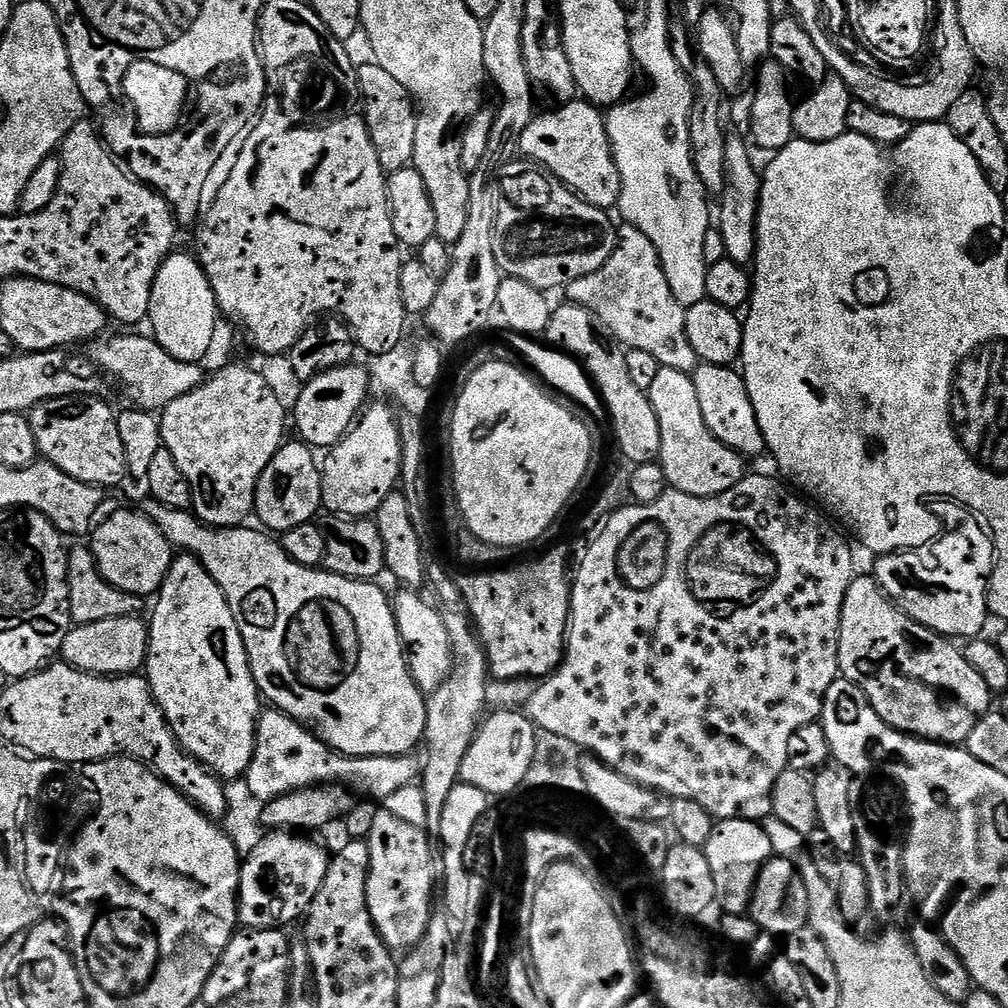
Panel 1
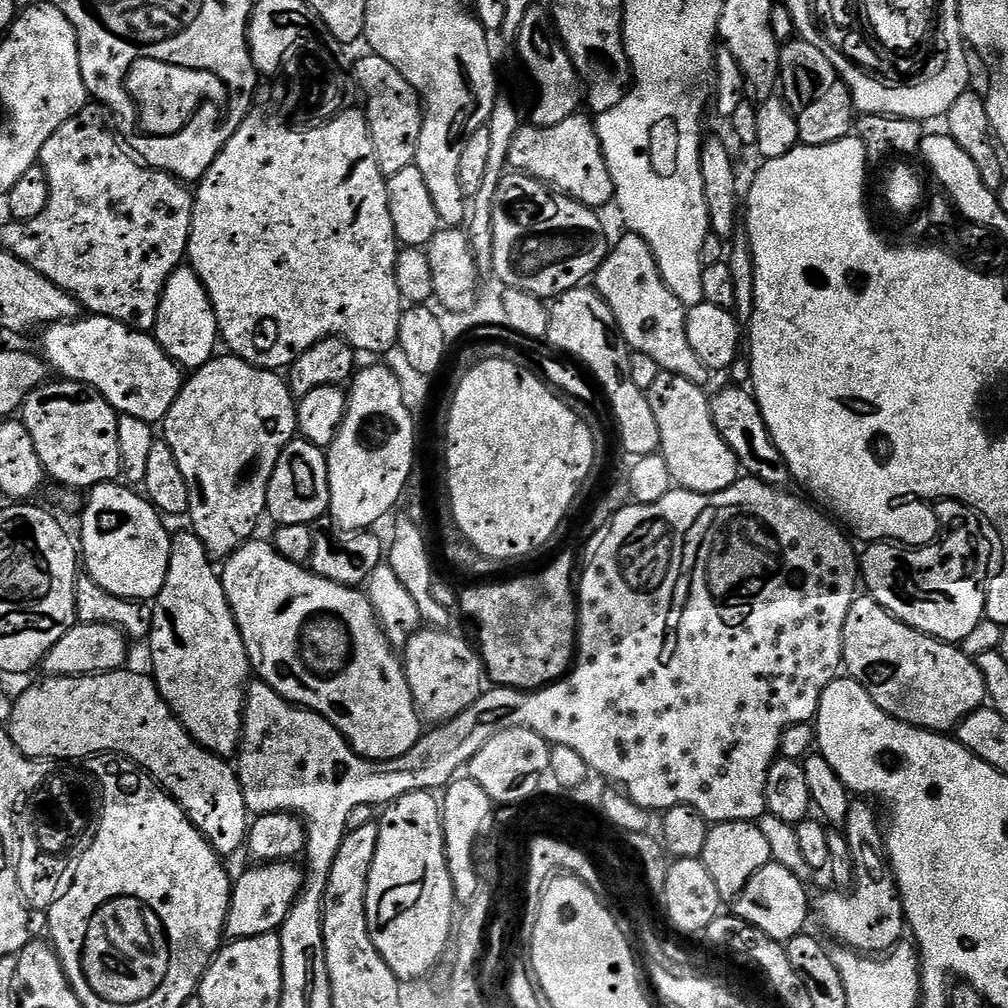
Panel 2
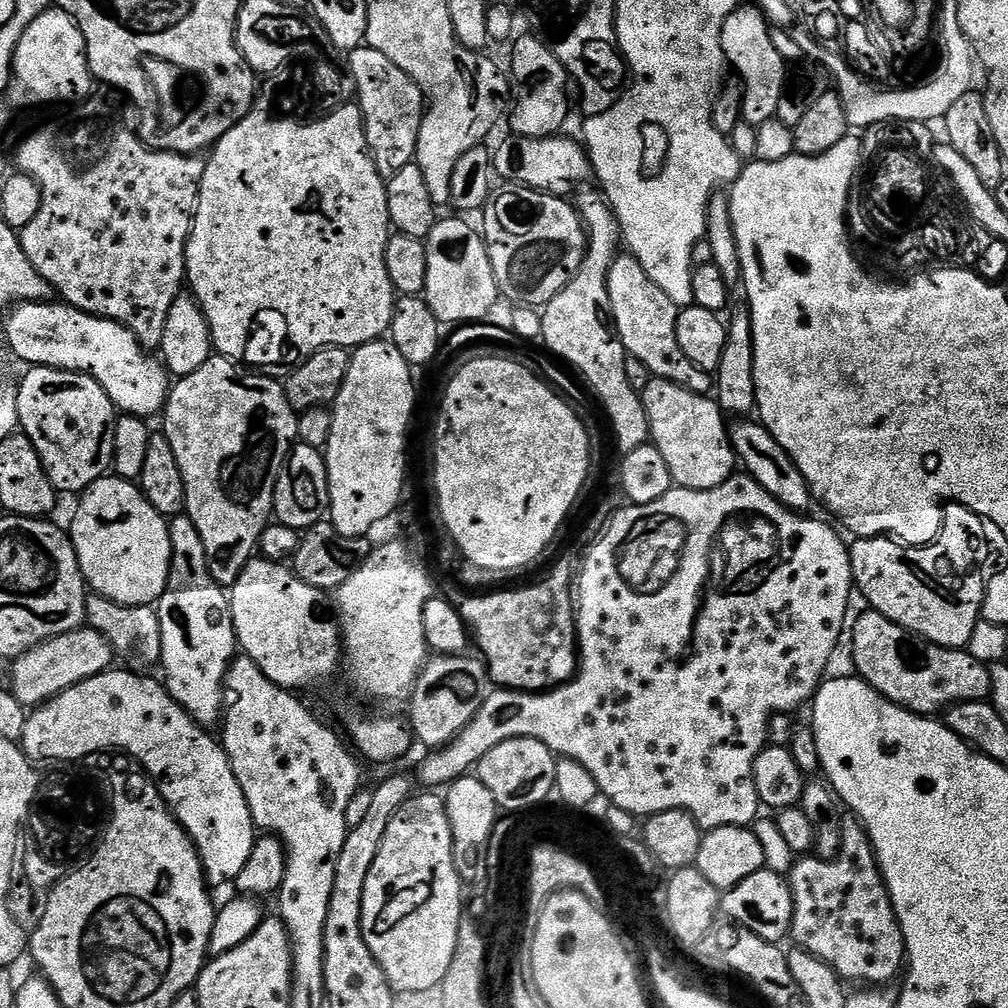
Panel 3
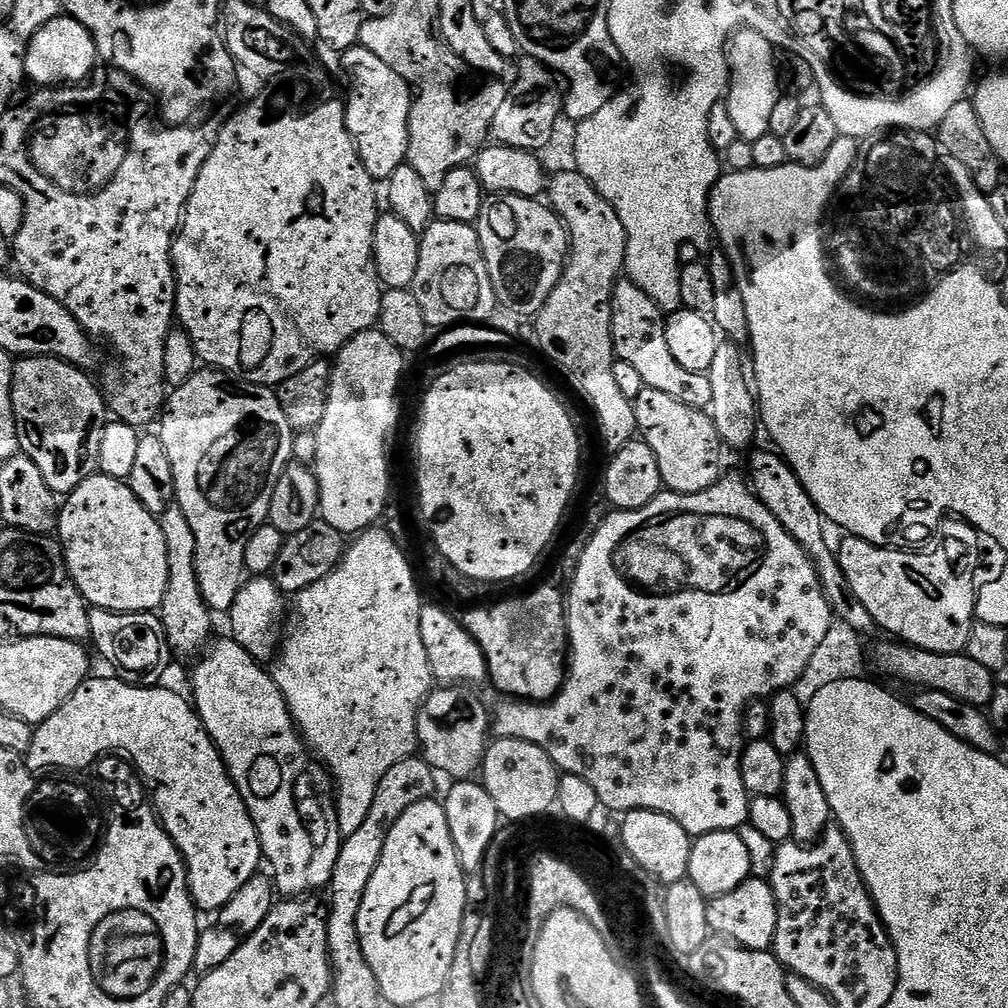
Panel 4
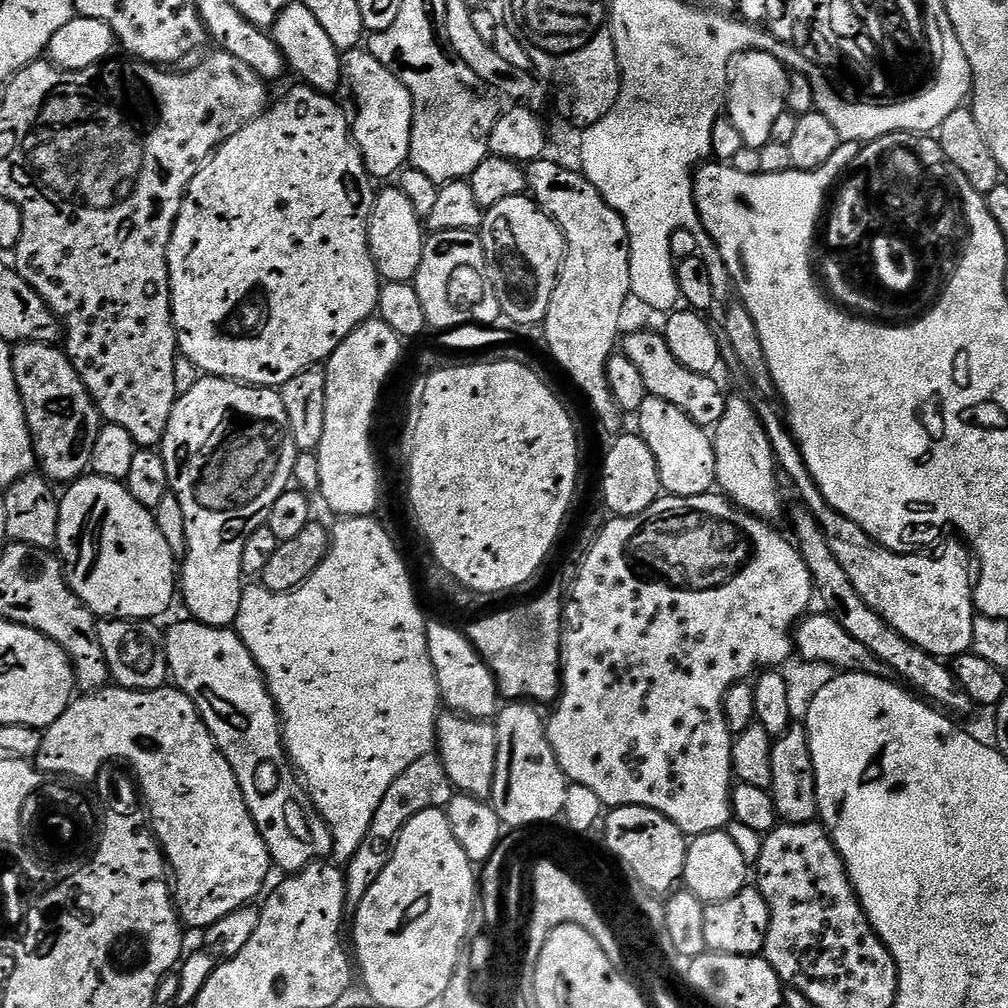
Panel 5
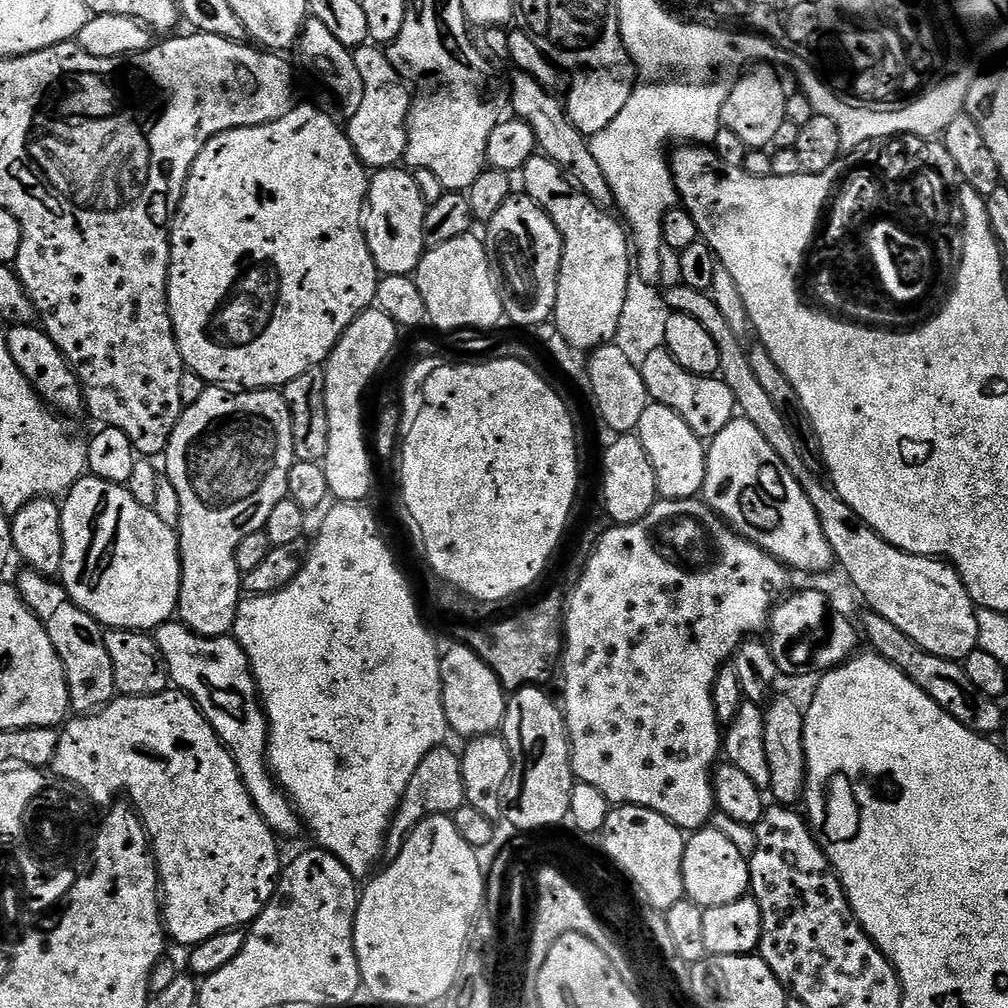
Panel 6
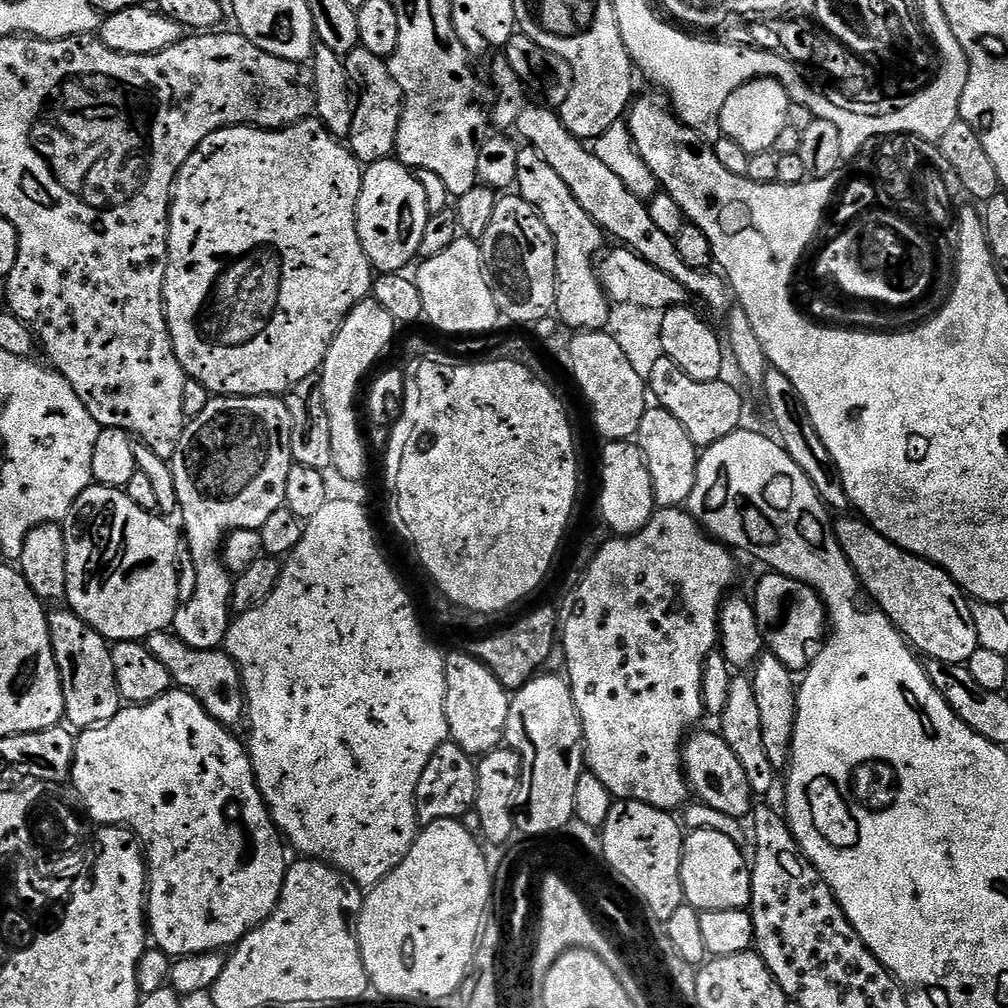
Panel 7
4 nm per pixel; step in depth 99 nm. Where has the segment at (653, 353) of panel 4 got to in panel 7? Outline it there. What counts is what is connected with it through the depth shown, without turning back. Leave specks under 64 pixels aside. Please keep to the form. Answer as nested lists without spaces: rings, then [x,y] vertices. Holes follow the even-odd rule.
[[[663,355],[646,377],[646,388],[651,399],[659,407],[674,414],[674,418],[682,422],[686,434],[690,434],[697,449],[703,450],[742,428],[740,419],[744,416],[744,400],[740,397],[739,390],[734,385],[727,384],[726,380],[721,378],[703,384],[690,378],[690,374],[683,372],[669,356]]]

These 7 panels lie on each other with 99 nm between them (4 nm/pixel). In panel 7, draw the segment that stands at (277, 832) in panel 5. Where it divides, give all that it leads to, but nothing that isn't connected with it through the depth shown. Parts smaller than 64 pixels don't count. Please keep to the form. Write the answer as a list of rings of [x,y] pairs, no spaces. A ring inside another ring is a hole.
[[[171,631],[156,632],[147,641],[150,654],[170,670],[173,685],[177,689],[188,692],[200,703],[219,724],[236,726],[245,719],[246,705],[244,703],[244,687],[240,681],[240,670],[236,663],[229,658],[227,652],[211,648],[198,650],[186,646]]]

